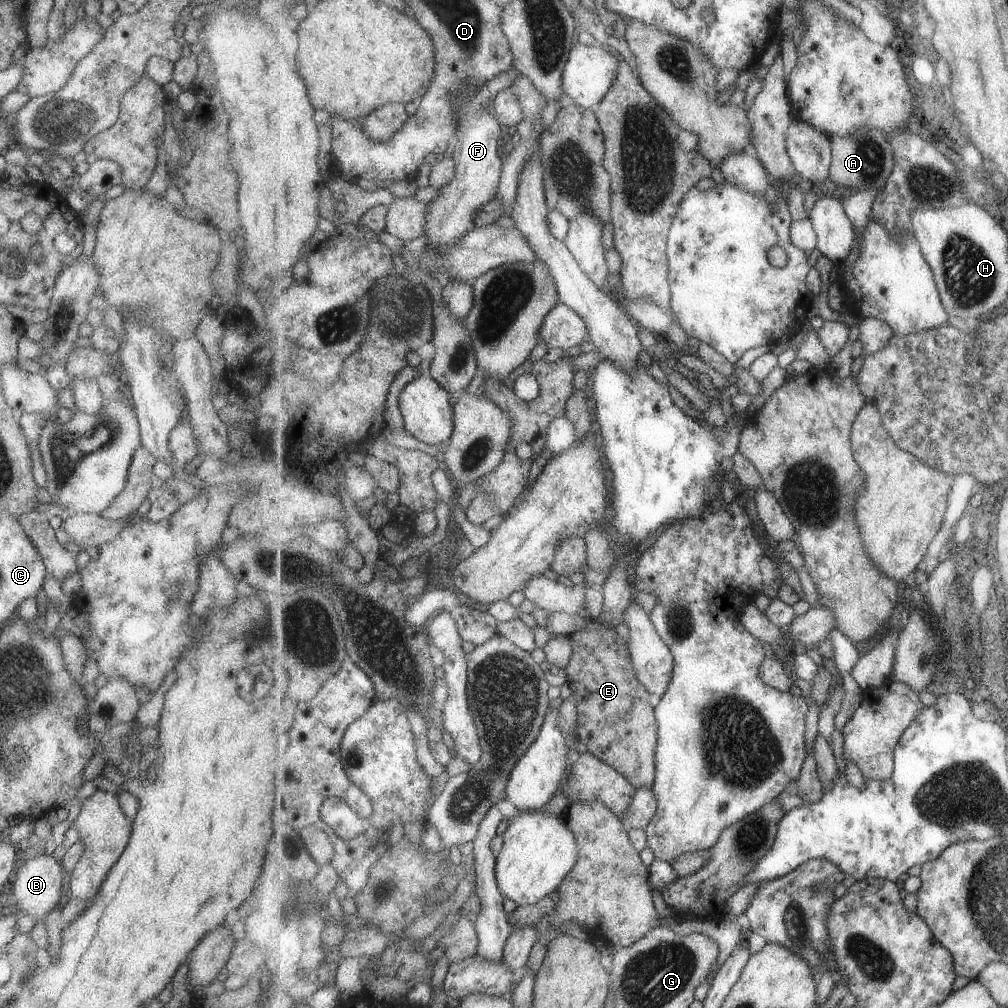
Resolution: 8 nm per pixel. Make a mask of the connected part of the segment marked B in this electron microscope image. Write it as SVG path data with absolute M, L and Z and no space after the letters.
M45 852L18 864L16 879L7 891L15 896L20 914L42 920L57 905L61 869L59 862Z

